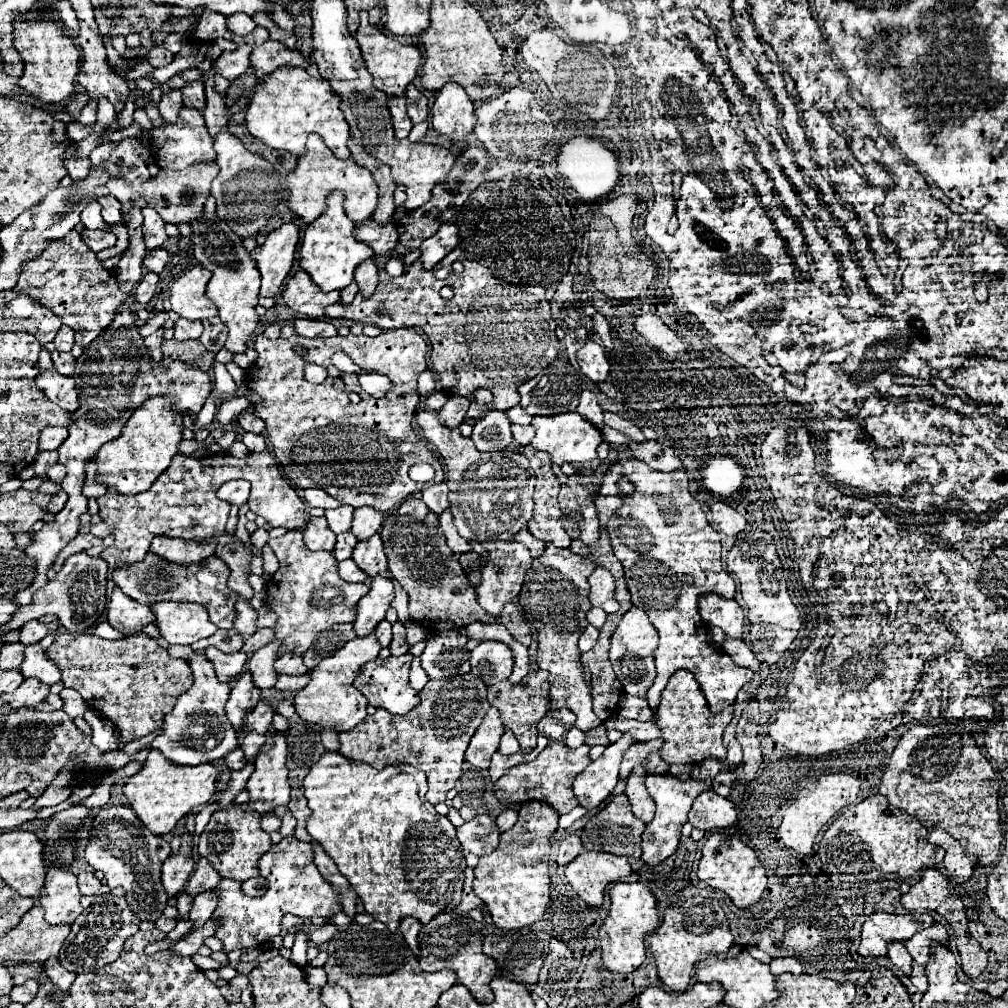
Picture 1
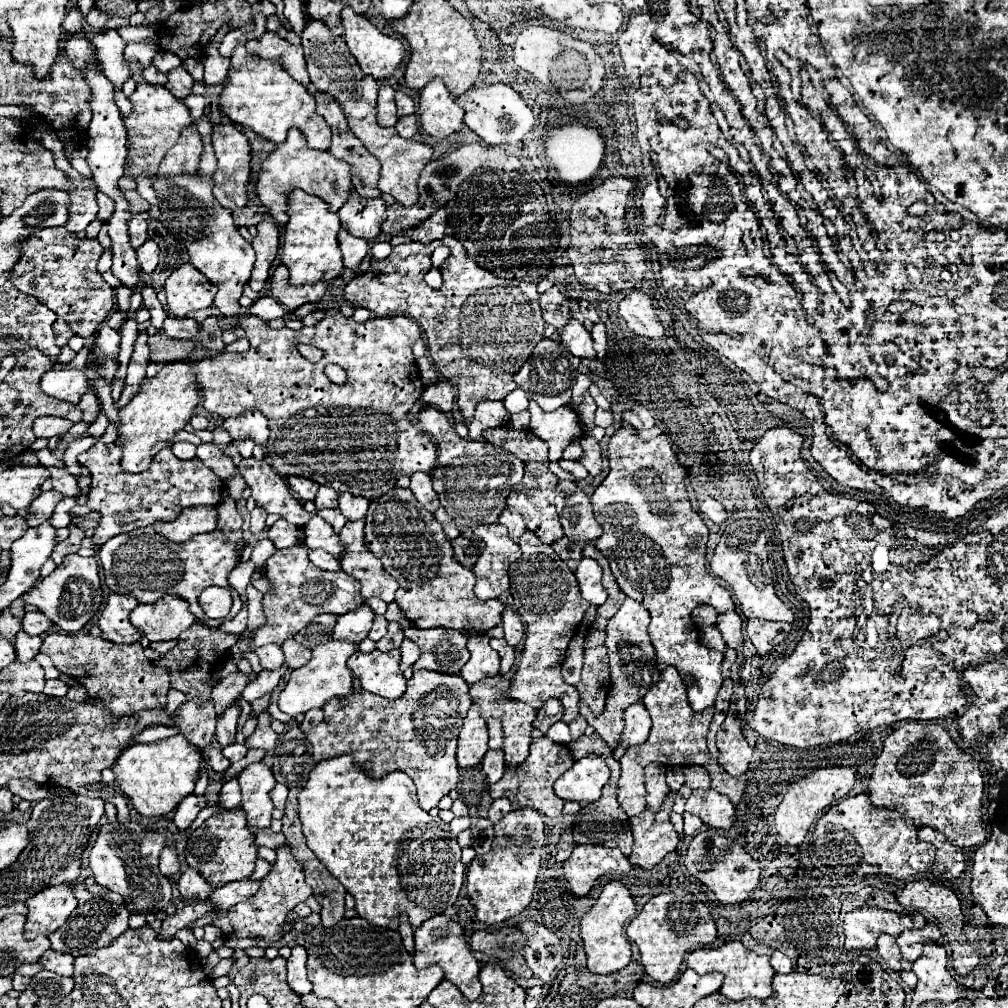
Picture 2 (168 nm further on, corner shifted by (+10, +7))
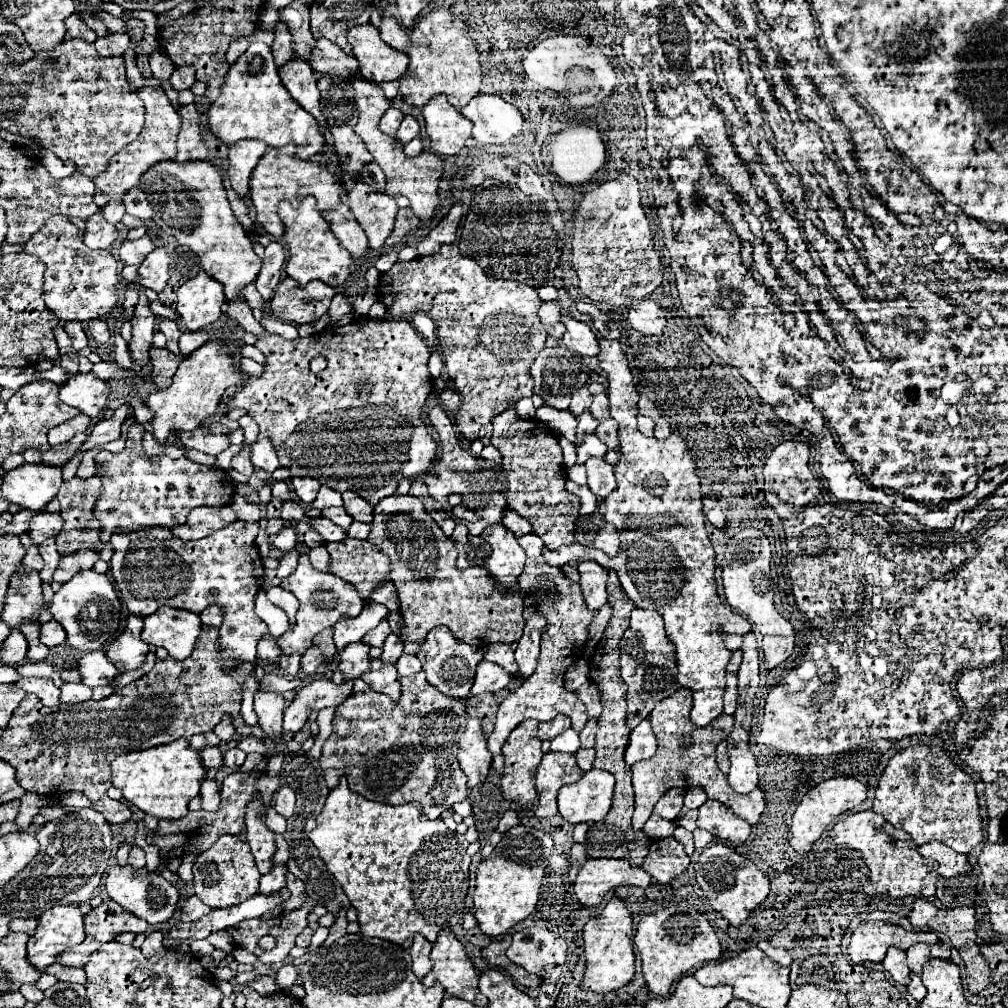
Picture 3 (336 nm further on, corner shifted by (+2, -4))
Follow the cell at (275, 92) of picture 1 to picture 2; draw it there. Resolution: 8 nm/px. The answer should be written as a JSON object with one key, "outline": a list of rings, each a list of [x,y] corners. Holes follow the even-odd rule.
{"outline":[[[254,30],[249,35],[240,38],[240,44],[236,46],[232,54],[232,66],[228,72],[228,84],[224,86],[220,94],[220,106],[222,112],[234,122],[242,124],[246,128],[252,128],[256,134],[260,134],[266,140],[272,140],[276,144],[282,144],[286,140],[286,134],[292,126],[300,128],[308,140],[310,148],[316,150],[328,150],[328,140],[332,140],[332,132],[328,132],[328,124],[324,124],[324,118],[316,112],[316,100],[314,96],[288,72],[284,72],[282,64],[278,60],[262,60],[258,56],[252,56],[246,52],[245,44],[248,40],[260,39],[262,36],[254,36]]]}

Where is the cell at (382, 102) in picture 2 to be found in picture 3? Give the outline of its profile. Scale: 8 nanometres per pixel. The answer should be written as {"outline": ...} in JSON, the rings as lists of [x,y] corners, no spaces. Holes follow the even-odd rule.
{"outline":[[[390,107],[390,109],[382,115],[382,119],[380,119],[380,123],[378,123],[378,125],[380,125],[380,131],[382,131],[382,133],[386,133],[386,135],[394,135],[394,133],[396,133],[396,129],[400,127],[402,119],[404,119],[402,111],[398,111],[398,109]]]}

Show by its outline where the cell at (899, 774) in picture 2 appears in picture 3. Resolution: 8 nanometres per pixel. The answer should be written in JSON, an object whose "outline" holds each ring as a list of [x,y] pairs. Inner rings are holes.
{"outline":[[[916,745],[916,747],[908,747],[900,753],[896,753],[880,777],[872,811],[880,813],[896,829],[904,829],[916,845],[924,845],[924,843],[936,839],[936,841],[944,841],[956,853],[970,853],[974,847],[984,843],[976,785],[974,785],[972,777],[968,773],[964,773],[962,769],[954,767],[952,771],[948,771],[950,765],[952,763],[950,763],[948,753],[938,745],[932,745],[932,747]]]}

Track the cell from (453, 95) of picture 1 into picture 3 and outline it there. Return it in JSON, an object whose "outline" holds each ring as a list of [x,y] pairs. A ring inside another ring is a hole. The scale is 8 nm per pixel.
{"outline":[[[436,95],[422,107],[426,121],[426,133],[430,137],[430,149],[442,157],[456,155],[464,147],[472,131],[468,121],[456,107],[452,107],[444,95]]]}

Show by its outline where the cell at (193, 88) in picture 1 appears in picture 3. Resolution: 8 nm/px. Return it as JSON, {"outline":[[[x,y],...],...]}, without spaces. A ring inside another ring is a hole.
{"outline":[[[182,65],[182,67],[176,67],[172,77],[170,77],[170,83],[172,87],[180,93],[184,89],[190,89],[192,83],[194,83],[194,67],[188,67],[188,65]]]}

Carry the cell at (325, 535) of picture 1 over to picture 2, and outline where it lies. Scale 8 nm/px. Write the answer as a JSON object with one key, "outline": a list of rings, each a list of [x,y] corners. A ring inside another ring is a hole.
{"outline":[[[312,514],[312,518],[308,520],[308,524],[304,524],[304,544],[308,548],[322,548],[326,552],[330,552],[332,556],[340,558],[342,548],[340,548],[340,540],[338,534],[334,534],[332,526],[322,520],[318,514]]]}

